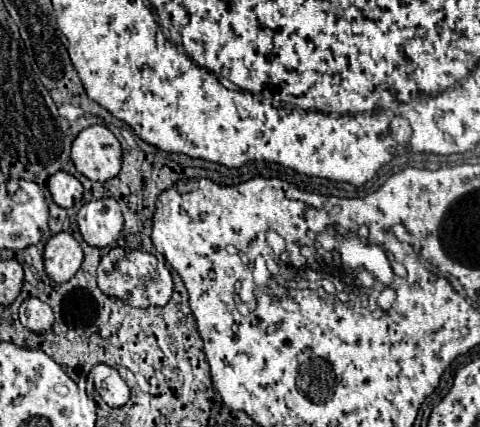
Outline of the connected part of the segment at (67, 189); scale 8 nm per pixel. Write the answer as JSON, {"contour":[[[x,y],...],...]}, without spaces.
{"contour":[[[64,171],[54,173],[48,179],[48,189],[56,205],[60,207],[72,207],[74,203],[82,201],[82,183],[70,173],[64,173]]]}

